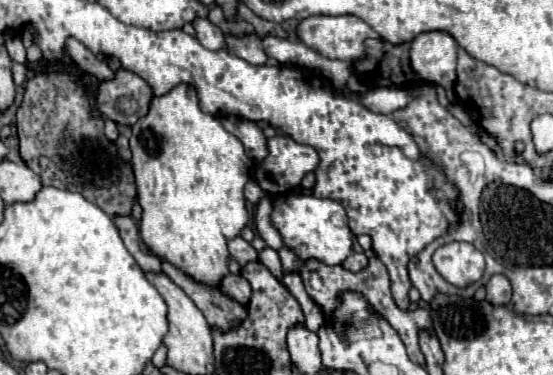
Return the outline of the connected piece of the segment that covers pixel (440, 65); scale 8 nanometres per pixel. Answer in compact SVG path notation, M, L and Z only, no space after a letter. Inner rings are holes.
M442 31L420 33L410 45L410 65L422 81L450 89L456 81L456 41Z

